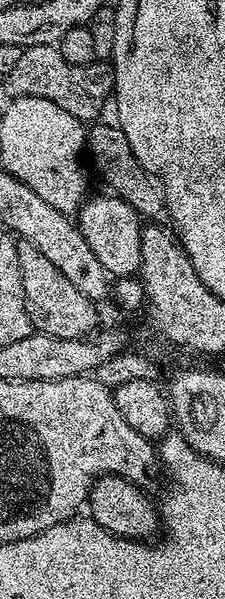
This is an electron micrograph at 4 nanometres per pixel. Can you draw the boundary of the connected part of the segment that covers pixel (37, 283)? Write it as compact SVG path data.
M19 240L18 250L20 251L20 272L24 279L24 303L28 303L28 319L32 319L35 330L52 335L56 339L80 339L91 336L99 328L98 313L94 310L97 309L95 302L89 301L84 294L76 291L76 283L69 281L49 259L44 259L44 255L32 243Z

